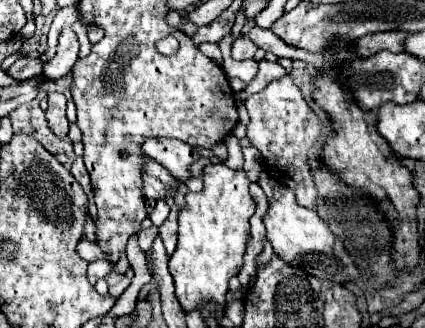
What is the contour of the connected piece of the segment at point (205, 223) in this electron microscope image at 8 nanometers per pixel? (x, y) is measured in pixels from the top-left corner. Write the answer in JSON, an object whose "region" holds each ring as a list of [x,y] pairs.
{"region":[[[224,163],[206,165],[200,173],[204,189],[184,195],[186,205],[178,213],[178,247],[170,257],[170,273],[176,285],[176,297],[184,311],[198,309],[204,299],[224,303],[230,277],[238,275],[246,253],[250,217],[256,211],[244,169],[230,169]]]}

